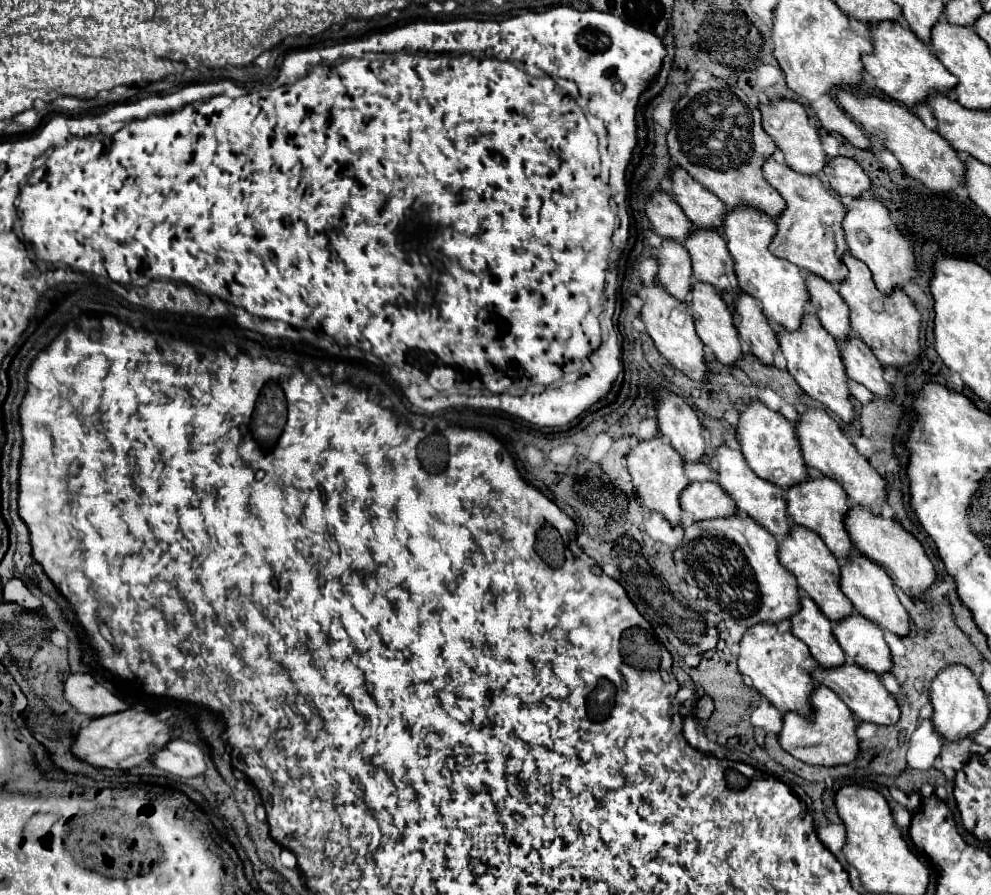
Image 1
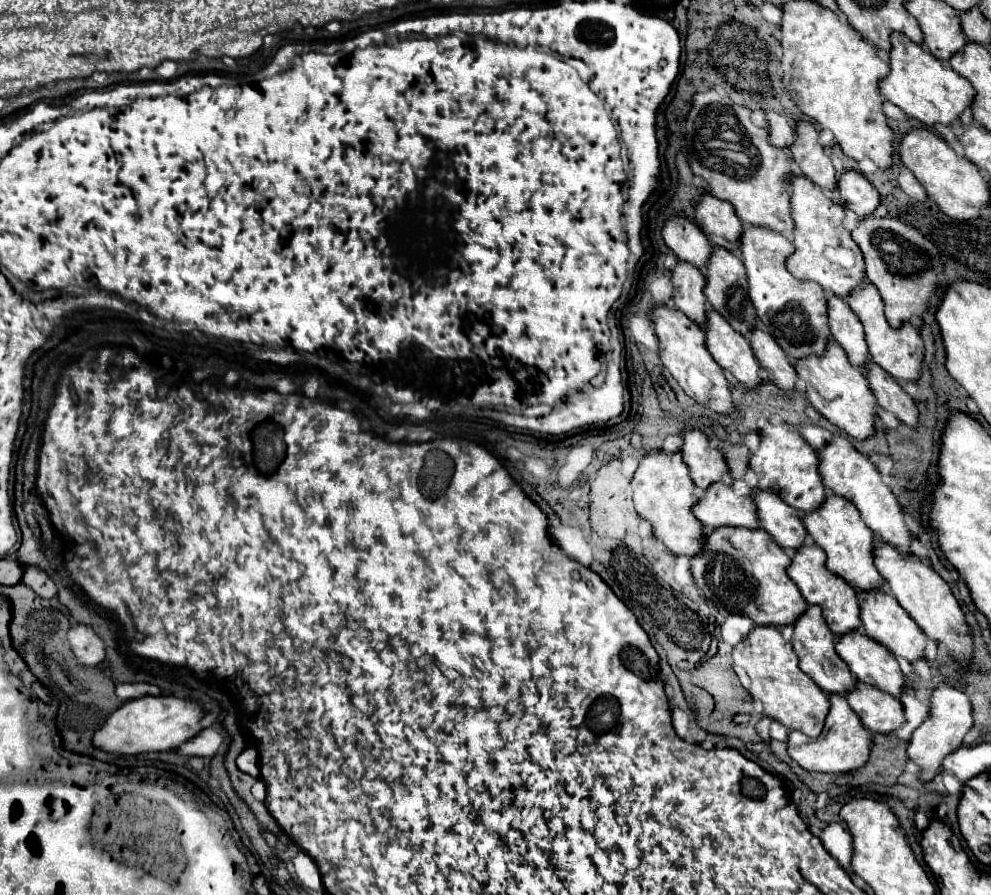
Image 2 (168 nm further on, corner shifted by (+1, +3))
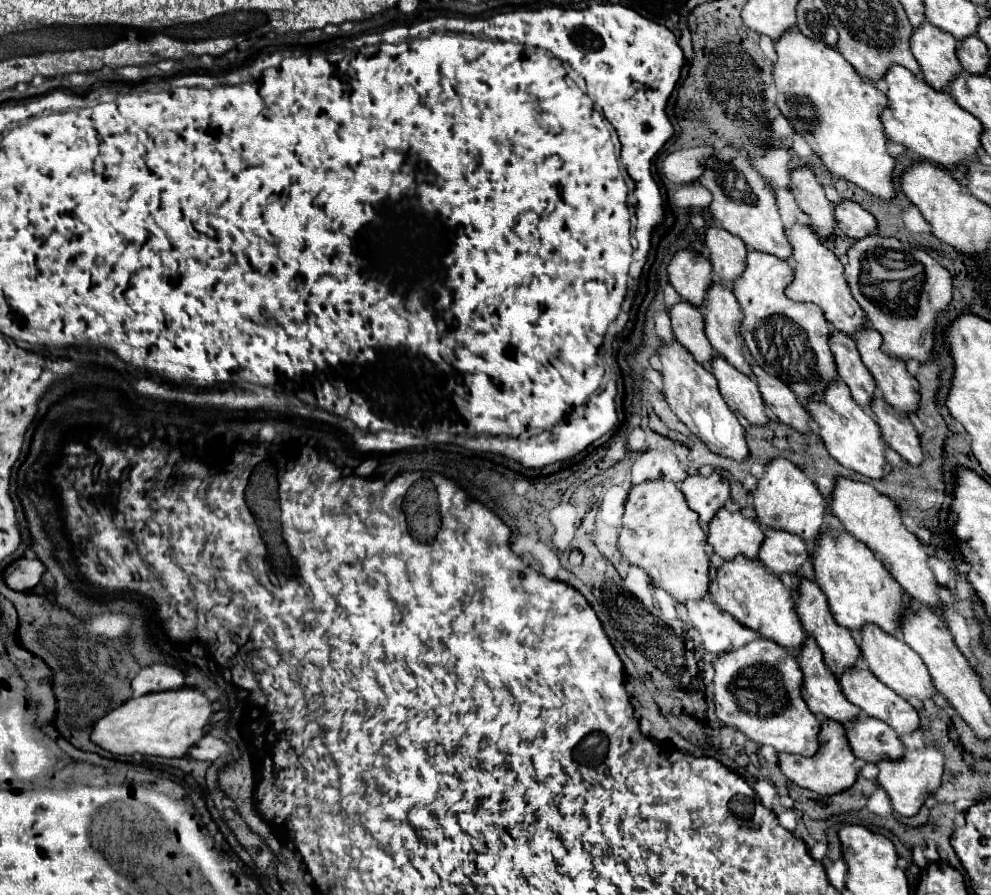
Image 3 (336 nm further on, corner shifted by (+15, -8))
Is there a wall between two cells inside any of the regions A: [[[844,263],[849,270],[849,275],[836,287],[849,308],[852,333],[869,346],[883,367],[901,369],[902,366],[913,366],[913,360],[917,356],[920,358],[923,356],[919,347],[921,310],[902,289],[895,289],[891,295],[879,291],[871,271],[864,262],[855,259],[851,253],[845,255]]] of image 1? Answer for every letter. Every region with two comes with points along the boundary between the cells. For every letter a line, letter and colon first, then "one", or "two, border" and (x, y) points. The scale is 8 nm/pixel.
A: one

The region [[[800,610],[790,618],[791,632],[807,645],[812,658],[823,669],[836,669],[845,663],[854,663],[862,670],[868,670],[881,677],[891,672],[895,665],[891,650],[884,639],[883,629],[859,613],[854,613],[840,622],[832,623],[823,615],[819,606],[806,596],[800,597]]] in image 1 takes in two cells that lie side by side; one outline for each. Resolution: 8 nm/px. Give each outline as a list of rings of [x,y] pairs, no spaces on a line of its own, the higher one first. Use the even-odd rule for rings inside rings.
[[[801,596],[800,604],[799,612],[790,618],[790,631],[794,633],[796,638],[801,640],[803,644],[807,645],[807,649],[809,649],[812,658],[819,664],[819,667],[823,667],[823,669],[836,669],[841,665],[845,665],[845,663],[847,663],[846,655],[843,653],[843,649],[841,649],[839,643],[837,643],[837,639],[835,639],[832,621],[829,621],[827,617],[823,615],[819,606],[815,605],[815,602],[813,602],[811,598]]]
[[[859,613],[851,614],[833,625],[833,634],[847,662],[879,677],[891,672],[895,659],[885,642],[883,629]]]

